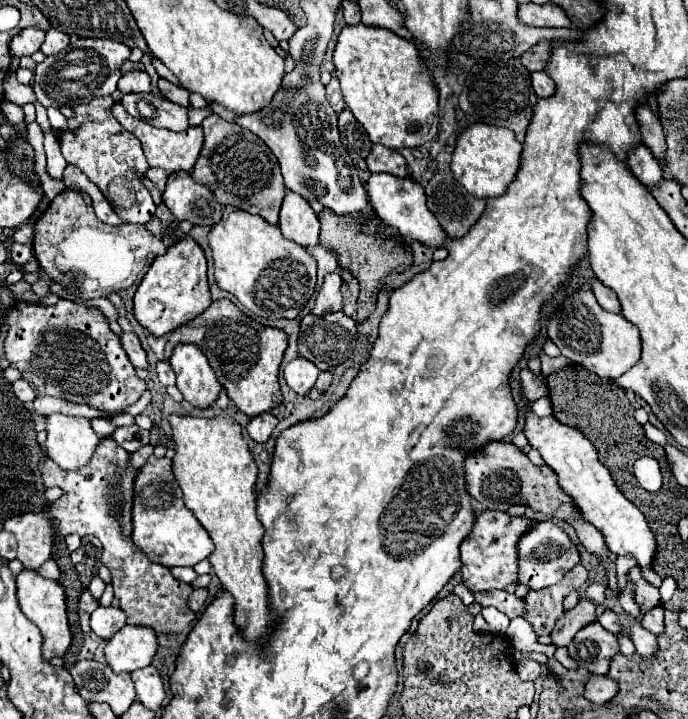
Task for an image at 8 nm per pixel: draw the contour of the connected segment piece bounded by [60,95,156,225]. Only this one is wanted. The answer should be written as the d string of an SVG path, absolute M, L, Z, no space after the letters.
M108 95L74 107L74 117L68 119L68 129L60 133L62 155L68 163L82 169L88 179L98 185L98 189L104 193L104 197L124 223L146 225L154 217L156 205L150 197L150 191L140 183L140 175L132 173L134 163L146 163L146 159L138 139L112 117L112 105L114 99Z

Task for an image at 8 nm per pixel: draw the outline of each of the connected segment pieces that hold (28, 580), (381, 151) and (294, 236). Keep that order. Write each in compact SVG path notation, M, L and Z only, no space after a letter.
M24 569L18 577L16 577L16 585L18 585L18 603L22 613L34 623L38 625L42 637L44 637L44 659L52 659L52 657L64 657L64 653L68 651L70 643L72 643L72 633L70 633L70 625L68 625L68 617L66 617L66 601L64 601L64 589L60 587L60 583L46 579L30 569Z
M378 143L372 145L370 155L366 157L366 163L368 163L368 169L372 173L392 173L396 177L406 177L408 175L404 157L398 151L388 149L384 145L378 145Z
M288 191L284 197L282 209L280 209L280 225L286 239L310 247L318 243L318 233L320 233L320 221L314 209L308 205L308 201L298 195Z

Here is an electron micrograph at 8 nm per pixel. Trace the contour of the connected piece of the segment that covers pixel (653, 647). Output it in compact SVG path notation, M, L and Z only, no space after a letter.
M632 625L630 627L630 637L632 637L632 643L634 643L636 653L640 657L654 657L656 655L658 641L656 641L654 633L650 633L648 629L644 629L640 625Z

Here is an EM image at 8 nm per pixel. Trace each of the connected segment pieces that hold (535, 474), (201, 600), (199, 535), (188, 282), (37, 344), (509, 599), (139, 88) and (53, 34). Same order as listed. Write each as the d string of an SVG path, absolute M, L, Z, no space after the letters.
M492 441L478 453L470 455L464 463L466 469L466 481L468 481L468 491L474 499L478 499L486 509L496 509L496 511L508 511L508 507L518 505L518 497L524 505L528 505L534 513L542 513L554 519L560 519L564 523L582 519L582 511L566 495L566 491L558 485L558 475L548 467L548 465L534 465L526 453L522 453L514 443L506 441Z
M202 587L202 589L194 589L194 593L190 595L190 607L198 613L202 611L202 607L208 603L208 589Z
M154 457L138 469L134 479L134 507L132 507L132 541L146 553L146 557L164 567L188 565L194 567L198 561L212 553L212 539L206 529L198 523L192 511L184 505L182 489L172 473L172 459Z
M186 237L168 247L164 255L158 255L154 259L150 271L136 289L134 315L138 323L146 327L152 335L160 337L204 313L212 305L206 269L208 265L204 251L192 237Z
M58 299L56 305L20 301L20 307L6 309L4 321L10 327L4 357L32 385L36 397L50 395L106 413L122 413L146 389L146 383L136 377L120 337L112 333L98 307L86 307L72 299Z
M492 589L492 591L482 591L482 593L474 593L474 601L480 603L482 607L496 607L498 611L506 613L510 619L522 615L524 611L524 601L518 599L516 595L510 595L506 591L500 591L500 589Z
M130 71L124 73L118 81L118 89L122 93L144 93L150 91L150 75L146 71Z
M48 29L46 31L46 39L42 43L42 53L44 55L56 55L60 53L62 49L66 49L70 45L70 37L62 31L56 31L56 29Z

